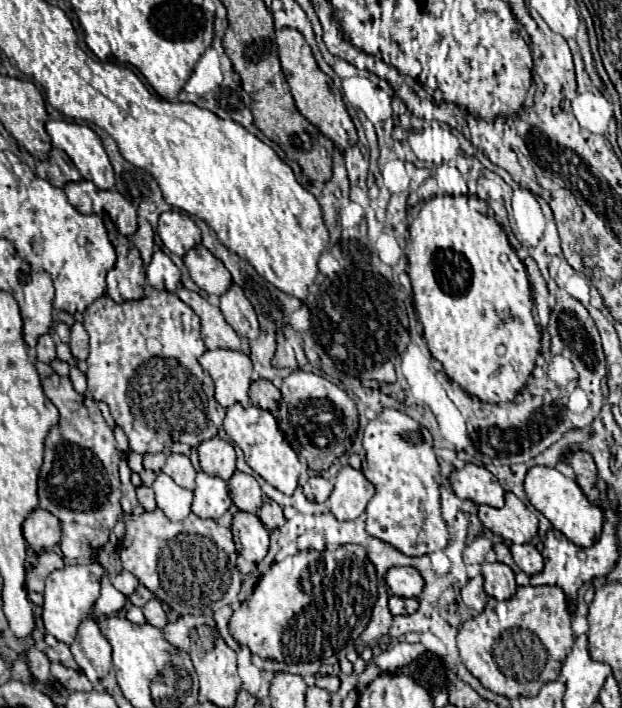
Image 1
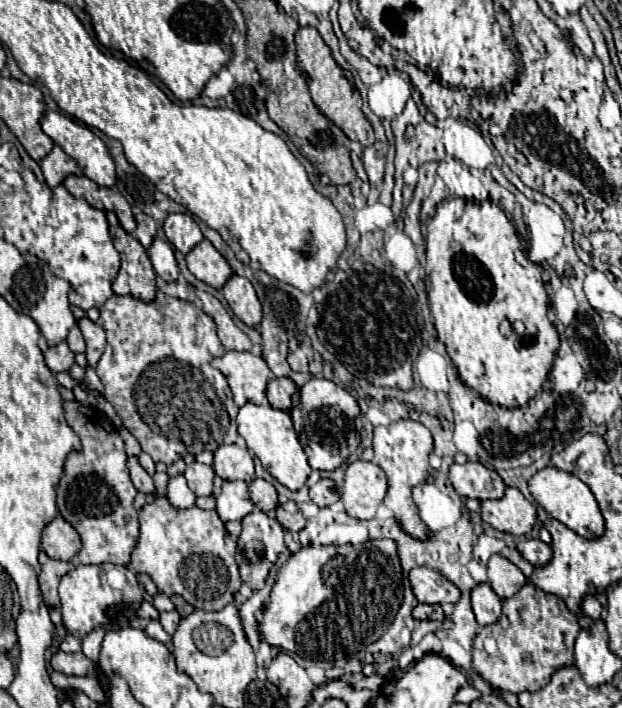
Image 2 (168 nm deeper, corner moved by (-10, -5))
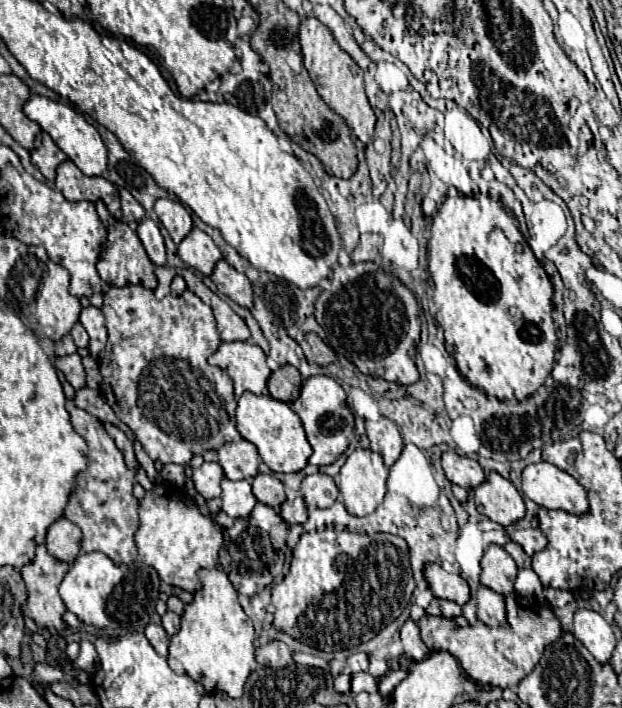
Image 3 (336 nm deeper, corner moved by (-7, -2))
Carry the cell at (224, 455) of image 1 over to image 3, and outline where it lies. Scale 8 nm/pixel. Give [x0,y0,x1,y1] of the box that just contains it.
[217,442,259,480]

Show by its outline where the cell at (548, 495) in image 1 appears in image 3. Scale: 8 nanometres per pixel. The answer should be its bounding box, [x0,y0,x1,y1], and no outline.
[523,462,589,514]

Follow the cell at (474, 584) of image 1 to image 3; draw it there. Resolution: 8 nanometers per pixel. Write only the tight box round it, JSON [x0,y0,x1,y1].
[477,586,505,626]

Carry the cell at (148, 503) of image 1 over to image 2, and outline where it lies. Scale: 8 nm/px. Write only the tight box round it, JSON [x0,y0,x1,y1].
[128,457,156,493]

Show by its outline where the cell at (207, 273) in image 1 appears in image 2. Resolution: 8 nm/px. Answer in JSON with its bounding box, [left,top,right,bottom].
[186,239,232,289]

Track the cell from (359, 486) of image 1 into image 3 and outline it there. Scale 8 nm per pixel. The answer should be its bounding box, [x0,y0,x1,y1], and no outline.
[339,448,389,516]

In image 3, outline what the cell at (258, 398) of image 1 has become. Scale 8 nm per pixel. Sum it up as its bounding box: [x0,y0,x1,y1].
[267,366,301,402]

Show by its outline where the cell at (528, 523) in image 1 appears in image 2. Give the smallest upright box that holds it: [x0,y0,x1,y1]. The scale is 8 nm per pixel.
[480,487,536,535]

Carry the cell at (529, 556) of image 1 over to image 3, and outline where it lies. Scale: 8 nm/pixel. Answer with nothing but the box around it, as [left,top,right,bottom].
[511,528,547,556]

